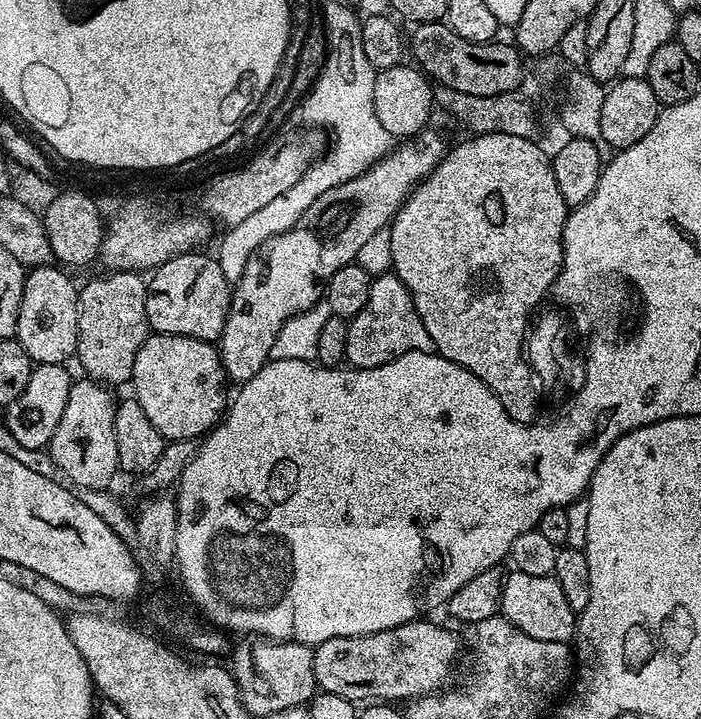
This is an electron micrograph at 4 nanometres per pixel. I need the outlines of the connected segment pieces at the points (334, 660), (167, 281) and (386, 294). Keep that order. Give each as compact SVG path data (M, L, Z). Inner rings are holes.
M428 618L411 620L390 630L378 630L361 636L335 636L312 648L312 665L317 689L338 694L353 702L410 702L418 696L431 696L443 689L452 676L452 667L460 656L462 640L448 628L431 624Z
M200 250L183 252L151 273L152 280L150 276L147 281L146 318L153 333L219 341L226 326L233 285L226 274L222 274L219 259L215 255L203 256L202 253Z
M394 274L375 277L366 306L348 321L345 361L354 368L373 368L397 360L407 352L434 351L434 338L426 334L426 326L422 326L422 318L418 318L418 310L405 284Z

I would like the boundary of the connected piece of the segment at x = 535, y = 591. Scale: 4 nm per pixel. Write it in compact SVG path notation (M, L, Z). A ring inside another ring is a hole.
M517 570L509 571L504 577L499 615L518 626L522 634L530 634L530 638L538 638L542 642L568 644L576 635L578 613L570 610L570 602L566 602L566 594L562 594L562 586L558 586L553 575L539 576Z

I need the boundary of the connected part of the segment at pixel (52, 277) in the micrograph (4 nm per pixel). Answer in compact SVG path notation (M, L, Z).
M36 266L25 275L15 339L26 350L33 365L67 365L68 359L71 361L76 355L80 294L78 284L67 274L60 266Z

